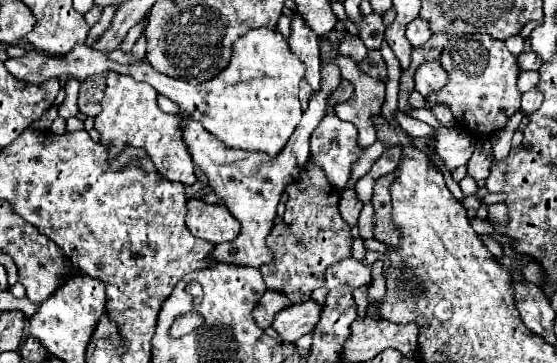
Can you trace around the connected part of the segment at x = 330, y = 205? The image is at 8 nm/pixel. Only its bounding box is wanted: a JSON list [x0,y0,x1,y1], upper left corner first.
[261,159,351,303]

